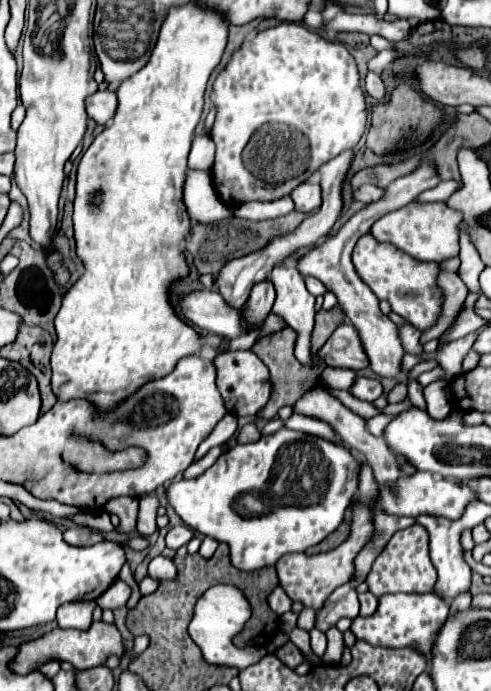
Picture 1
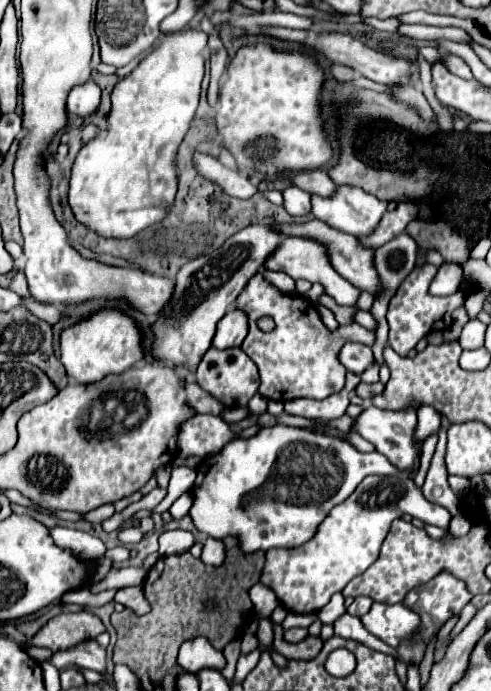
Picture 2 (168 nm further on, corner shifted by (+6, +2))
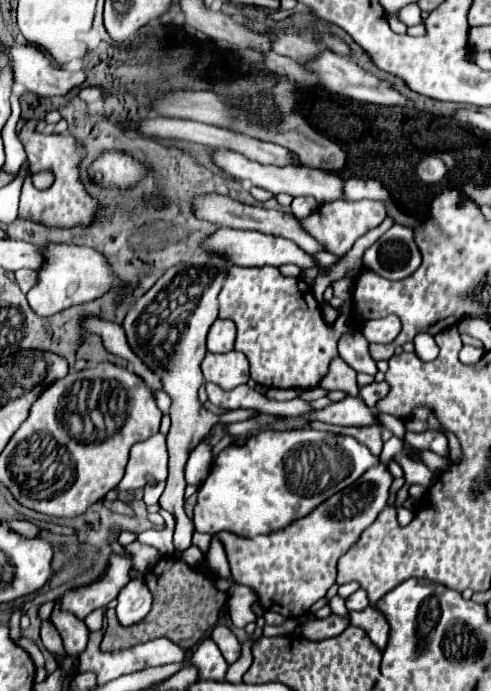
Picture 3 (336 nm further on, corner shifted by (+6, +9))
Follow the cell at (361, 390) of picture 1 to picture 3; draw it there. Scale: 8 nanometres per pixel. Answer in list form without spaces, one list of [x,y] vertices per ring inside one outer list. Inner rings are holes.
[[[382,381],[382,383],[370,383],[370,385],[364,385],[360,389],[360,397],[362,397],[362,401],[368,407],[374,407],[380,399],[384,399],[384,395],[388,395],[388,391],[390,391],[390,387],[388,387],[386,381]]]

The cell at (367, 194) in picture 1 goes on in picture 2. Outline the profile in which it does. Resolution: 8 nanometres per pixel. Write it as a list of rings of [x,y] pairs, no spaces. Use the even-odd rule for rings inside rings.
[[[324,170],[300,172],[300,174],[294,174],[290,180],[292,180],[294,186],[304,188],[306,192],[310,192],[310,194],[322,194],[322,196],[334,194],[334,190],[340,188],[338,184],[334,184],[334,182],[328,178],[328,174],[326,174]]]

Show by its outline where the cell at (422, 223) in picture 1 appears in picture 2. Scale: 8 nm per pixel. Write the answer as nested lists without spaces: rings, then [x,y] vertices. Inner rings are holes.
[[[340,186],[330,198],[312,196],[312,214],[336,230],[352,236],[368,236],[388,212],[388,202],[354,186]]]

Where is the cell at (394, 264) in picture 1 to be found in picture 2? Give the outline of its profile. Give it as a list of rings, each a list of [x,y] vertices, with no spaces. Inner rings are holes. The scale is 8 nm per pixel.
[[[310,220],[310,222],[304,222],[304,224],[278,224],[276,226],[280,232],[288,234],[288,236],[308,236],[308,238],[316,238],[318,242],[326,244],[328,246],[328,254],[330,254],[330,262],[334,266],[334,270],[344,276],[348,282],[352,282],[356,288],[360,290],[366,290],[370,292],[372,296],[380,296],[382,294],[382,282],[380,282],[380,274],[376,274],[376,266],[372,262],[372,254],[376,248],[364,248],[364,244],[356,238],[356,236],[350,236],[350,234],[344,234],[340,230],[334,230],[330,228],[328,224],[320,222],[320,220]]]

